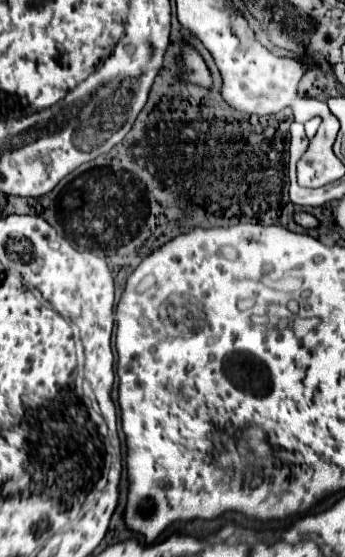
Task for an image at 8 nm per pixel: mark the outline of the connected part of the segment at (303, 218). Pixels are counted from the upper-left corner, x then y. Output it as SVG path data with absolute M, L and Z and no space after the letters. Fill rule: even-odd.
M295 213L295 223L299 223L305 229L315 229L319 227L319 219L311 213Z

